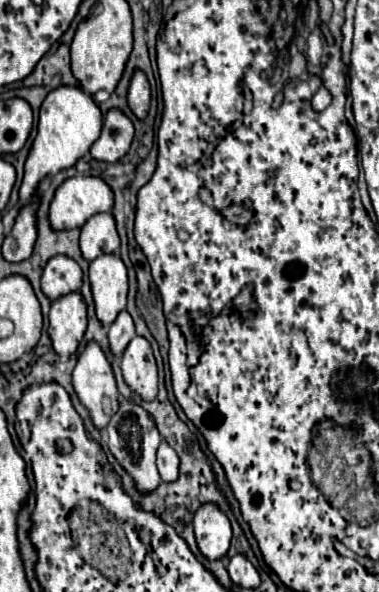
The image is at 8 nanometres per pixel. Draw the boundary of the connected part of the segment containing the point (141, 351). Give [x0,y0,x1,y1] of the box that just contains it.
[121,336,157,402]

